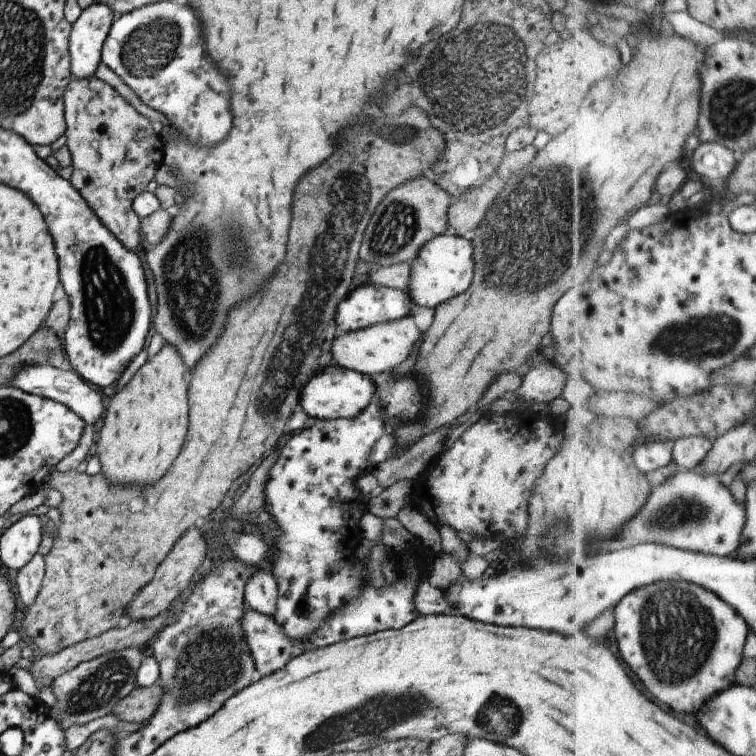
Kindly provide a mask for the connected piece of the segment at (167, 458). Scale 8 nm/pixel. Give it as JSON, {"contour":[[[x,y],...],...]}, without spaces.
{"contour":[[[164,342],[157,354],[148,357],[132,379],[112,398],[107,399],[104,416],[96,435],[97,453],[101,472],[113,483],[152,484],[170,468],[178,456],[188,428],[188,367],[180,353],[170,343]]]}

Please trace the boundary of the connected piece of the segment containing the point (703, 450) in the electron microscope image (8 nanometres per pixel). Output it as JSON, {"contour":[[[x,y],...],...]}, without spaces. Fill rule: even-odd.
{"contour":[[[708,437],[679,438],[674,451],[675,461],[683,470],[698,469],[714,447]]]}

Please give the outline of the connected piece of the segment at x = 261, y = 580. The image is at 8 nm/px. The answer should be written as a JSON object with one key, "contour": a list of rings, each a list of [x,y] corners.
{"contour":[[[258,568],[247,580],[244,596],[246,606],[272,617],[278,600],[278,585],[271,571]]]}

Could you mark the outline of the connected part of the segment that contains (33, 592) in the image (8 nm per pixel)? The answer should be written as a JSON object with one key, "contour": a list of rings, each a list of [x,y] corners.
{"contour":[[[37,552],[34,558],[17,572],[16,590],[22,604],[33,603],[35,596],[39,593],[44,575],[45,557]]]}

